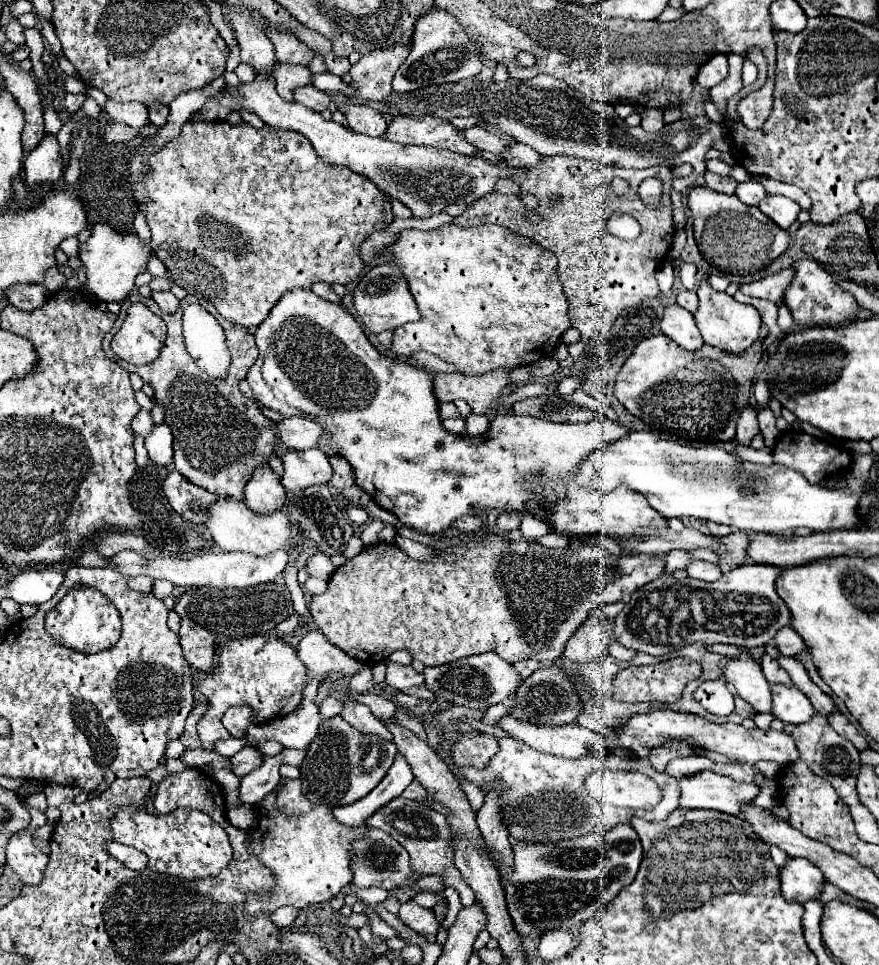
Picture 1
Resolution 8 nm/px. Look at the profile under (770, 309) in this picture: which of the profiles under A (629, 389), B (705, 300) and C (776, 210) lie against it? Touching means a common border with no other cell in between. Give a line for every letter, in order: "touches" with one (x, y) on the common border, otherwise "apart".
A: touches (760, 346)
B: touches (750, 305)
C: apart

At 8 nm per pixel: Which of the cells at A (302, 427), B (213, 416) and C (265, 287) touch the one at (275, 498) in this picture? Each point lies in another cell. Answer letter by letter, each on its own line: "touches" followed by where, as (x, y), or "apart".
A: apart
B: touches (250, 479)
C: apart

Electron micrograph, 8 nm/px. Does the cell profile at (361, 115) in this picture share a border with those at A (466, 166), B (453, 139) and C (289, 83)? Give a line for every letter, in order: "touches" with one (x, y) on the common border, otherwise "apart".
A: touches (364, 133)
B: touches (386, 127)
C: apart

